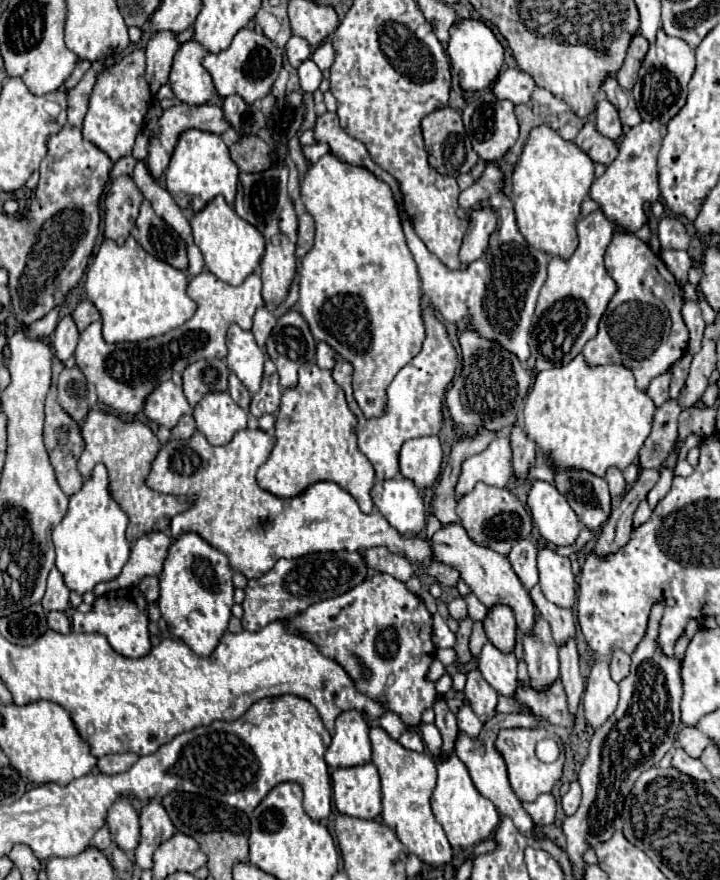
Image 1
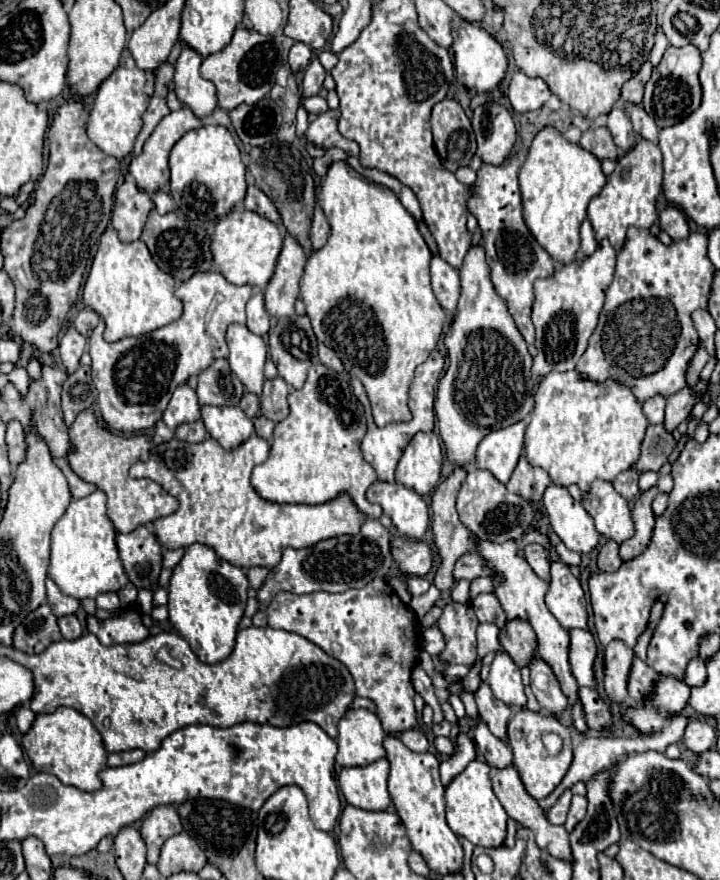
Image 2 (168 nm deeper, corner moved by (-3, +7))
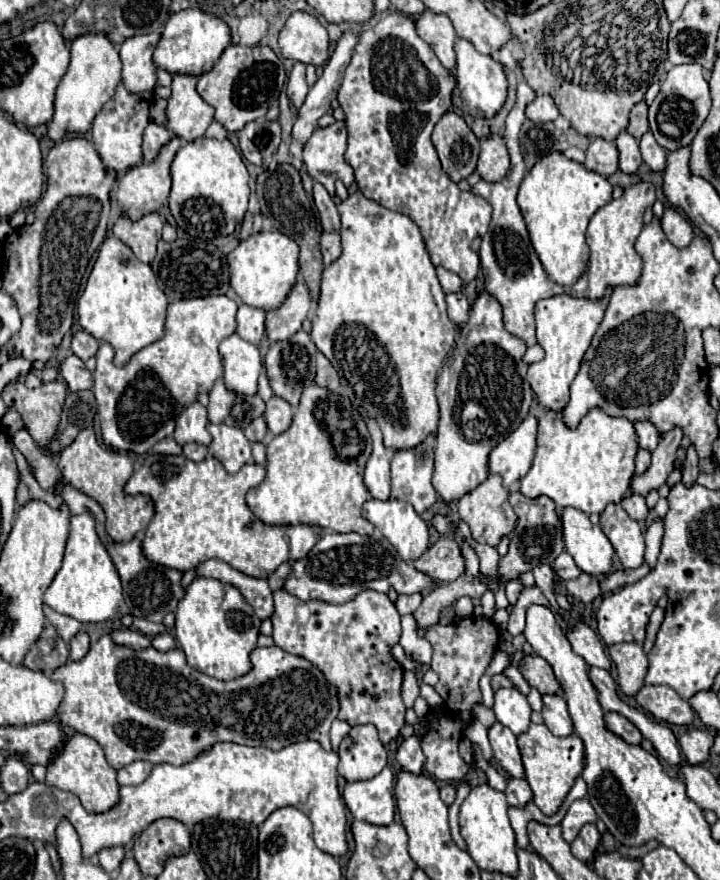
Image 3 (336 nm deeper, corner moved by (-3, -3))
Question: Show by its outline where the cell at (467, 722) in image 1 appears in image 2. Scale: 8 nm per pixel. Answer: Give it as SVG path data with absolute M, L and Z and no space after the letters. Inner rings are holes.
M482 719L474 723L474 741L478 745L478 751L486 757L488 765L506 767L512 763L510 747L504 741L500 741L498 737L494 737Z

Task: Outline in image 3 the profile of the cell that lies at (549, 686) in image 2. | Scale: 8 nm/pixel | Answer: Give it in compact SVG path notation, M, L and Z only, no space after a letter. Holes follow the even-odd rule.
M544 695L544 709L542 709L542 717L546 727L560 737L572 735L574 727L572 727L572 719L566 707L566 701L562 697L554 697L554 695Z

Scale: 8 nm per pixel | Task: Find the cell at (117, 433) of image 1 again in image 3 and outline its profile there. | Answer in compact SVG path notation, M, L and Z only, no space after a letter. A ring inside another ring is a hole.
M82 429L76 437L76 441L66 447L60 455L58 455L58 469L62 473L62 481L60 485L72 485L74 489L82 491L84 495L92 497L94 501L98 501L106 513L106 531L108 535L116 541L130 541L134 539L134 535L138 531L144 531L154 515L154 505L148 497L124 497L124 483L130 479L132 475L132 467L134 467L134 459L126 453L118 453L118 451L110 451L106 447L100 447L96 443L96 435L94 429Z

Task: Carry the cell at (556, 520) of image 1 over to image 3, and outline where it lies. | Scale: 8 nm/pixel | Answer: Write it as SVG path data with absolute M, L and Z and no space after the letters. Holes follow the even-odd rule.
M574 507L562 509L560 517L566 551L574 557L576 565L592 577L608 575L612 569L614 547L604 531L598 525L592 525L588 515Z

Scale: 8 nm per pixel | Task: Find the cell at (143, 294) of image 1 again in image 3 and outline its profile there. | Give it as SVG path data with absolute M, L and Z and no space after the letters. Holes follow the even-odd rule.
M108 237L98 251L98 259L78 301L78 321L86 333L110 343L116 351L116 365L124 367L132 355L164 335L168 299L158 289L150 265L138 261L132 249L116 237Z

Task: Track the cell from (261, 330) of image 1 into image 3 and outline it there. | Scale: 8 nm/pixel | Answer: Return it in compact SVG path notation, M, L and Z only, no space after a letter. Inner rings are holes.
M240 305L238 315L236 315L236 335L258 345L260 337L264 335L264 317L266 317L264 309Z

